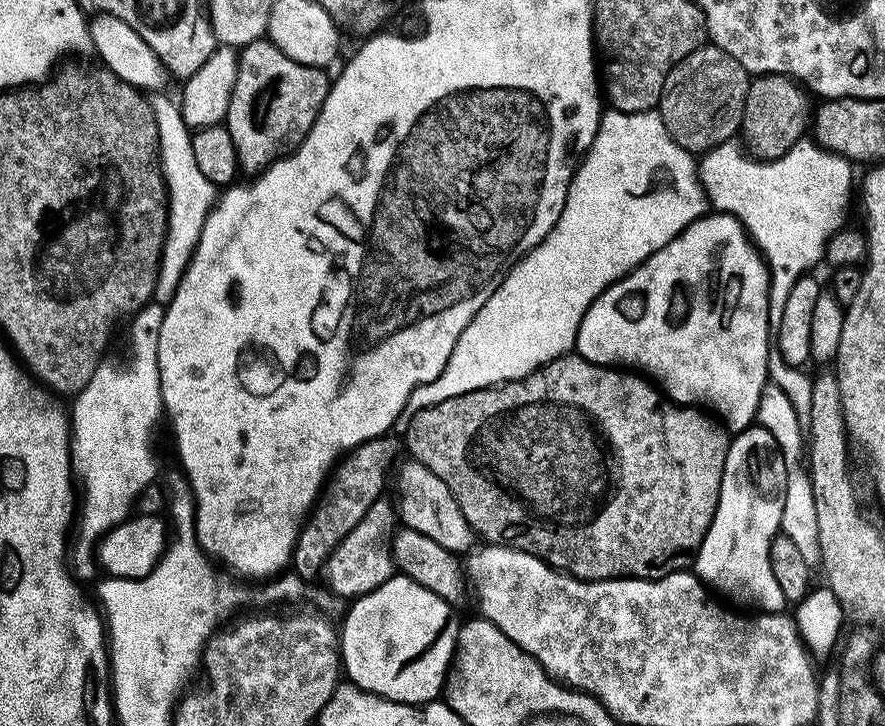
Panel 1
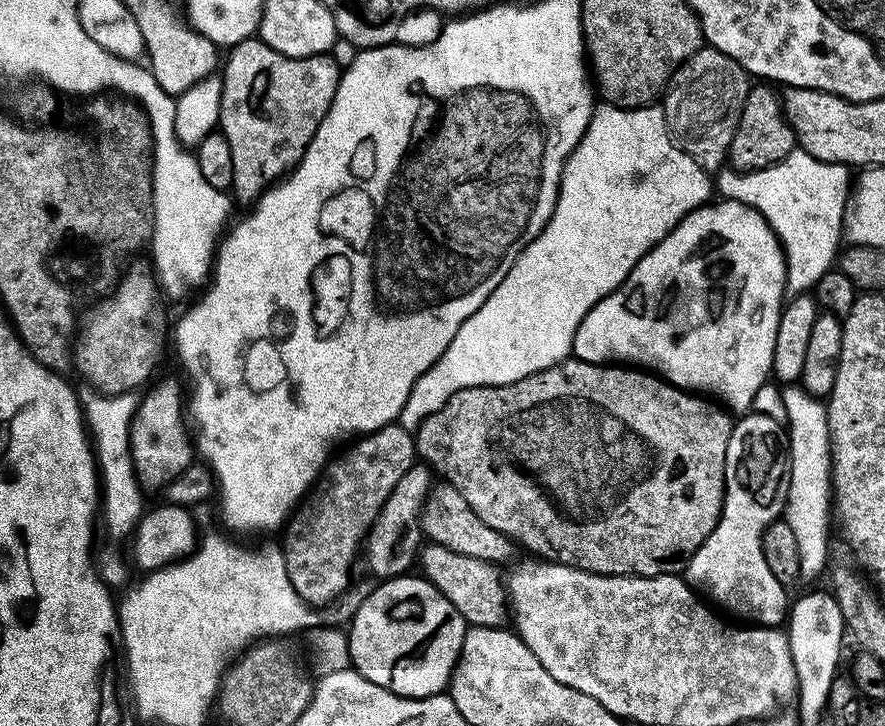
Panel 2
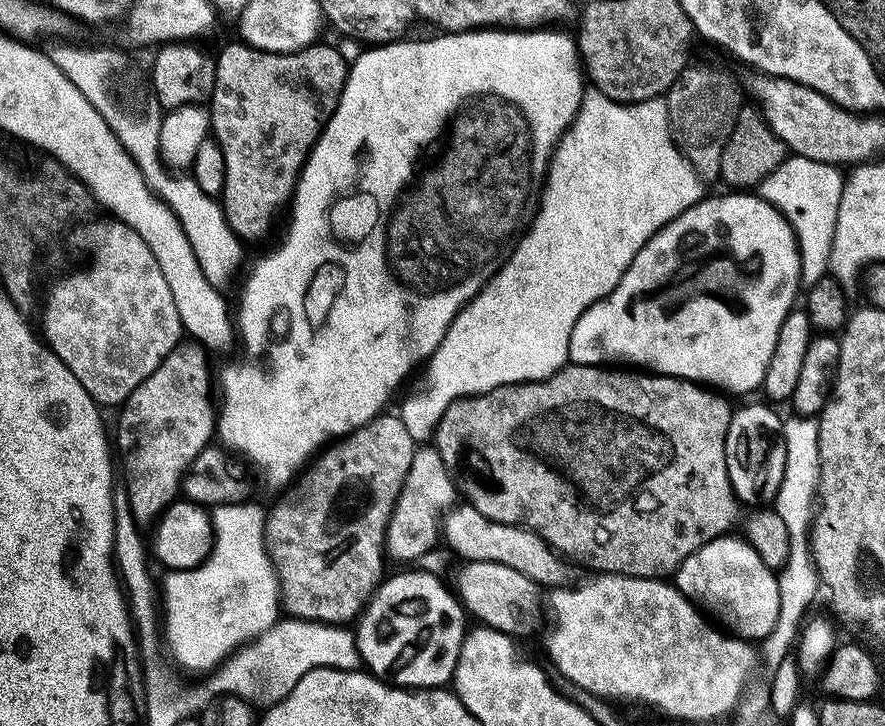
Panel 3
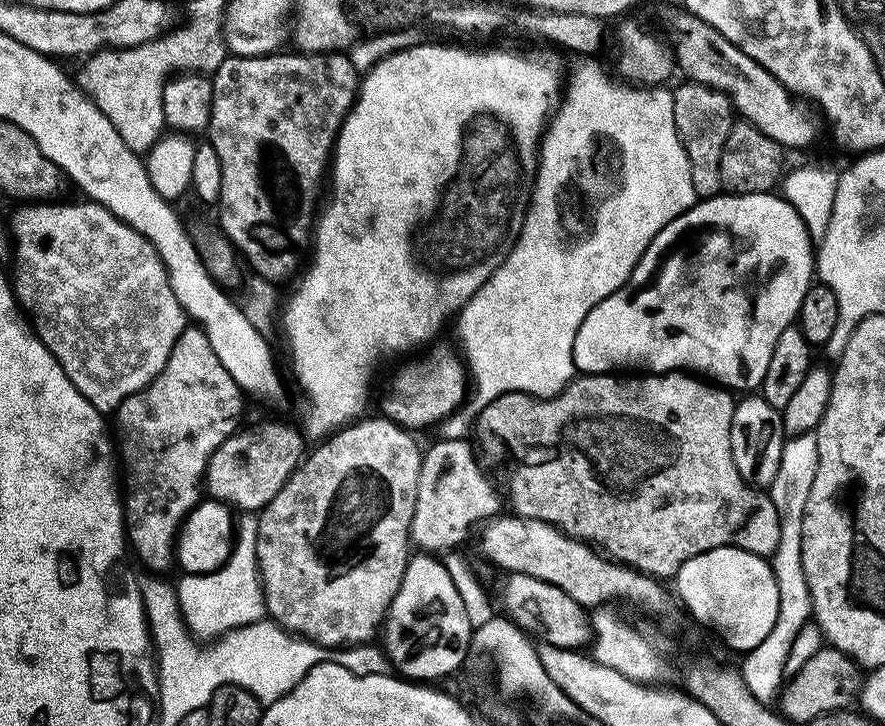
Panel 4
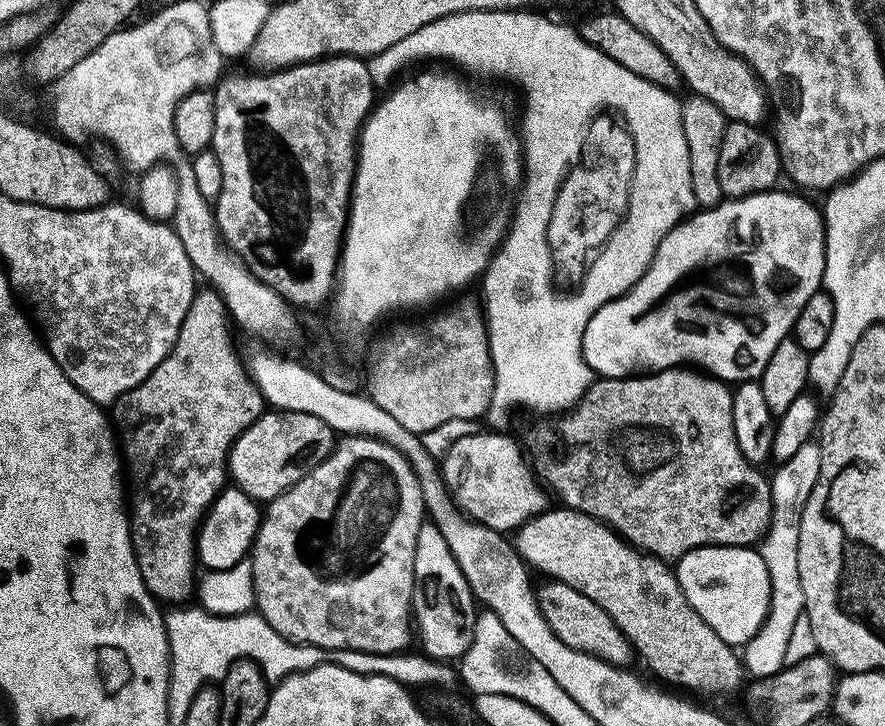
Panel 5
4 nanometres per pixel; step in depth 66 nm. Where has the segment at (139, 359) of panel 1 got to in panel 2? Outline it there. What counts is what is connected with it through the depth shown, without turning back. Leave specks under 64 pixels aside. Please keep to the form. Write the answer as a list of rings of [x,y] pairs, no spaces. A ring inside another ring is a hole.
[[[132,392],[117,396],[92,394],[82,404],[86,427],[94,445],[98,480],[102,485],[102,524],[108,527],[108,536],[112,540],[127,541],[146,511],[145,493],[136,477],[131,456],[131,422],[138,405],[137,397],[134,397]]]

